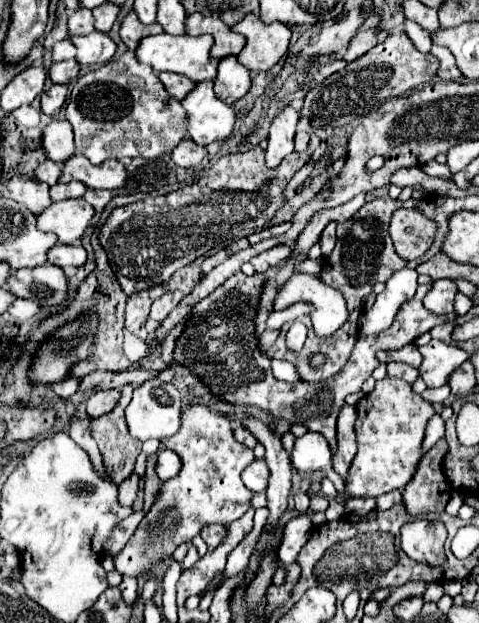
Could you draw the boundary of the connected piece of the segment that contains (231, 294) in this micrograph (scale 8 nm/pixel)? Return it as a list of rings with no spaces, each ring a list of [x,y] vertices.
[[[283,261],[281,265],[275,265],[271,269],[267,269],[265,273],[255,273],[253,277],[247,277],[243,273],[235,273],[233,277],[229,277],[221,287],[217,287],[211,295],[207,295],[203,301],[199,301],[187,321],[185,321],[185,329],[183,333],[179,335],[177,343],[175,343],[175,351],[173,351],[173,363],[181,365],[181,367],[187,367],[195,377],[199,377],[205,387],[215,395],[219,397],[221,401],[229,403],[229,405],[251,405],[251,407],[259,407],[263,411],[267,411],[269,415],[273,415],[275,419],[285,419],[289,421],[291,425],[295,423],[301,423],[307,427],[307,431],[317,431],[317,433],[323,433],[325,439],[329,441],[331,449],[335,451],[335,421],[337,421],[337,413],[339,409],[343,407],[345,403],[345,397],[349,393],[355,393],[355,391],[361,391],[361,385],[363,381],[373,373],[373,369],[379,365],[379,359],[375,357],[375,353],[379,349],[383,351],[397,351],[409,343],[413,343],[419,335],[431,331],[435,325],[439,323],[445,323],[445,321],[453,321],[455,319],[455,313],[451,315],[437,315],[437,313],[431,313],[423,307],[423,297],[425,293],[429,291],[429,285],[419,285],[415,297],[411,301],[407,301],[407,305],[403,305],[403,309],[399,309],[399,313],[395,315],[395,321],[391,325],[391,329],[387,329],[387,333],[381,333],[381,337],[359,337],[357,343],[355,343],[355,349],[347,361],[347,365],[339,371],[339,375],[331,377],[331,381],[323,381],[323,383],[283,383],[283,381],[277,381],[271,373],[271,359],[261,351],[259,347],[259,337],[255,333],[255,315],[257,315],[257,305],[259,305],[259,299],[261,299],[261,291],[263,291],[263,285],[267,279],[275,277],[275,273],[285,265],[287,261]]]

